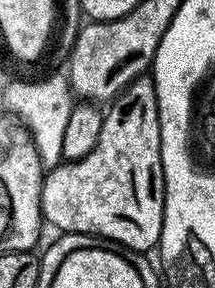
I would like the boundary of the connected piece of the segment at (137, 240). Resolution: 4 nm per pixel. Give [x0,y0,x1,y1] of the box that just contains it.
[41,77,165,253]

